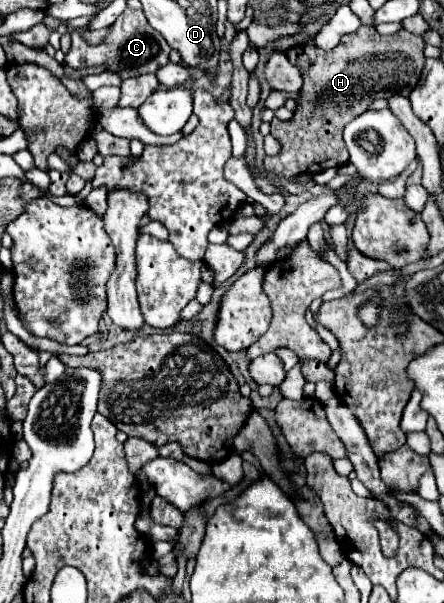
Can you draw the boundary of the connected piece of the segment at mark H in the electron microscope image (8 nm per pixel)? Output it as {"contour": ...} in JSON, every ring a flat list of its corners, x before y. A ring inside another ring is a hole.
{"contour":[[362,25,354,33,342,35,338,47,324,51,314,39,308,45,298,45,286,51,288,59,300,69,304,85,296,101,290,121,272,119,272,135,280,141,280,153,264,157,264,173,284,183,300,173,320,173,328,167,342,167,348,163,348,151,342,139,346,123,370,109,376,99,390,99,390,95,408,97,420,79,424,67,424,41,418,35,400,29,394,37,382,37,374,27]]}

